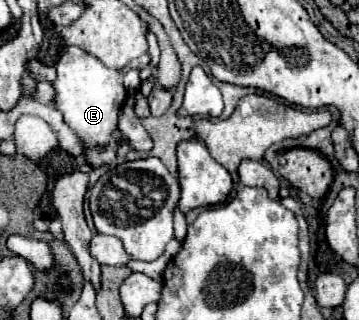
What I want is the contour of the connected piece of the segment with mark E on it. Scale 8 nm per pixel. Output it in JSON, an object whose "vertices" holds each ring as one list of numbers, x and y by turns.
{"vertices":[[70,46,57,60,57,78,53,80,55,88,55,106,63,114,63,120,71,126,71,130,83,140,83,148,86,148,85,158,93,168,109,165,116,160,117,144,113,130,117,128,117,116,123,108,123,102,127,98,127,90,123,86,123,74,129,68,143,68,149,64,149,54,133,60,123,70,111,70,103,66,95,56,87,54,85,50]]}

